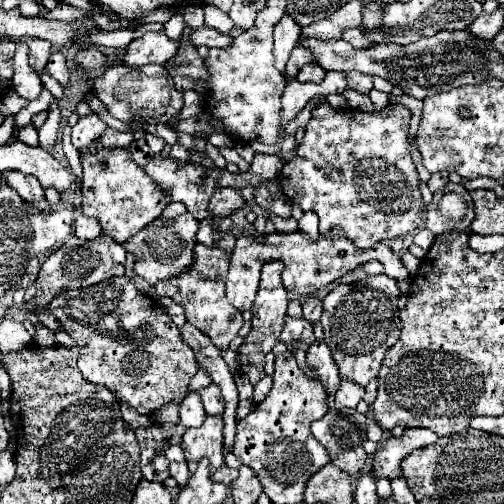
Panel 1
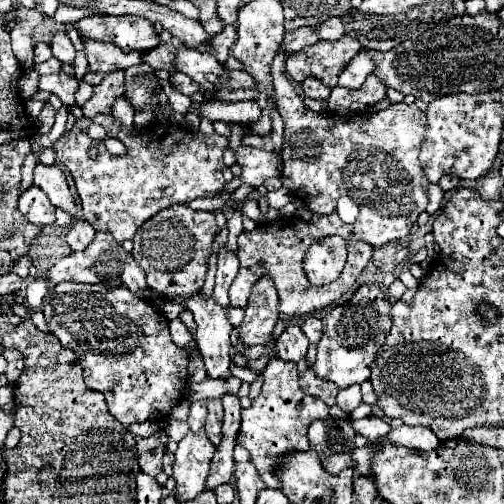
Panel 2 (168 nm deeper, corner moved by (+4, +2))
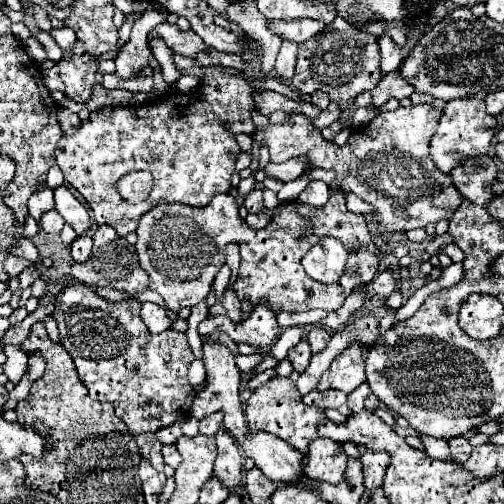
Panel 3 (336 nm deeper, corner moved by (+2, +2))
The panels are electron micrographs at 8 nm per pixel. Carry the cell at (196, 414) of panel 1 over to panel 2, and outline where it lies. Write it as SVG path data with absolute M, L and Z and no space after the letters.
M198 400L190 404L190 412L188 412L188 424L192 432L200 432L204 428L206 422L206 402Z

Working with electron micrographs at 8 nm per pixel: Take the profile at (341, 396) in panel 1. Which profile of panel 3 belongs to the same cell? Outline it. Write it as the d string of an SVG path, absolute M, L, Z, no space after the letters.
M368 382L360 384L354 392L348 394L348 408L350 408L352 412L360 412L360 410L364 408L364 400L366 400L368 394L370 394L370 386L368 386Z

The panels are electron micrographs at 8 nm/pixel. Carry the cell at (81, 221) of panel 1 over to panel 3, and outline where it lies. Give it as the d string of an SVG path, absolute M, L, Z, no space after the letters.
M88 234L78 236L74 240L74 244L72 244L72 258L74 258L74 262L86 262L90 252L92 252L92 238Z

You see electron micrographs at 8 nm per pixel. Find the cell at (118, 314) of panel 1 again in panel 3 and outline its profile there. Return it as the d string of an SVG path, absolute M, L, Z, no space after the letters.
M66 286L56 298L54 320L58 322L60 330L60 344L70 352L78 376L82 384L88 388L90 398L98 402L110 402L116 410L116 416L128 426L132 436L144 432L156 432L166 428L178 420L190 416L190 402L194 400L194 390L188 382L188 366L194 360L194 354L188 346L184 332L166 330L158 336L152 336L146 324L140 318L140 302L136 298L128 298L122 302L106 302L104 298L96 296L88 286Z

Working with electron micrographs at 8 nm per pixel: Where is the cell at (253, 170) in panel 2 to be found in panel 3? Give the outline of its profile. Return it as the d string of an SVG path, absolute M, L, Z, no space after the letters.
M290 158L282 164L274 164L274 162L268 162L268 166L264 168L264 172L268 176L274 176L282 182L290 182L290 180L296 180L298 176L302 176L310 166L306 166L306 158Z

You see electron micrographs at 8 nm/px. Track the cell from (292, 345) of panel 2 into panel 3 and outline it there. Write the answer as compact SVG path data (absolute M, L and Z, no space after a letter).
M304 338L294 348L290 348L290 352L288 352L288 360L292 362L294 370L300 372L300 374L308 368L310 358L312 358L312 350L310 350L310 344Z

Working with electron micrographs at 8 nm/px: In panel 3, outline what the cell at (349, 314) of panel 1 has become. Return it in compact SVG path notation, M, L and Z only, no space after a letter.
M350 344L340 356L332 360L330 368L322 374L318 390L334 388L350 394L354 388L358 388L358 384L366 380L364 356L366 356L364 344Z

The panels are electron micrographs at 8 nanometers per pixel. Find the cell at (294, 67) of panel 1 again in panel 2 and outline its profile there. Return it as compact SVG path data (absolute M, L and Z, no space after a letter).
M350 36L336 42L320 40L312 46L304 46L304 50L296 54L290 54L286 60L286 72L296 82L302 82L306 76L316 76L324 80L326 86L334 88L338 74L360 52L360 48L360 42Z

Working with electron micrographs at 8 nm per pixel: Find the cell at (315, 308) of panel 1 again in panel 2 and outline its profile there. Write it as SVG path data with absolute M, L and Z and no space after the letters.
M308 314L308 318L304 318L304 322L302 322L302 330L304 330L304 334L308 336L310 342L318 342L320 336L322 336L320 318L316 318L314 314Z

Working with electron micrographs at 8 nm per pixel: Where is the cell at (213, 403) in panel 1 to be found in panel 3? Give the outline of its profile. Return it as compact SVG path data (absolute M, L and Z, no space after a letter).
M220 430L216 434L216 446L218 446L218 458L216 458L216 464L214 464L214 476L232 494L238 494L242 498L244 486L242 486L242 456L240 456L240 450L238 450L234 438L226 430Z

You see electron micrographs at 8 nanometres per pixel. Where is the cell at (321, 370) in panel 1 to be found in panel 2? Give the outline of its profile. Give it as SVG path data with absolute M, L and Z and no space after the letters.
M306 368L302 374L300 374L300 386L306 394L314 396L314 398L320 398L322 402L326 402L328 406L332 406L336 402L336 392L338 392L338 386L316 376L316 372L312 368Z

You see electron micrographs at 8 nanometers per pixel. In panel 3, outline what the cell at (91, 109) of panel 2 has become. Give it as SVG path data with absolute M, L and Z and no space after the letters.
M147 10L142 18L136 20L132 26L130 40L120 50L116 62L116 74L120 78L132 78L134 70L140 70L148 66L148 60L152 58L148 48L147 34L157 25L166 22L167 12L165 10Z

